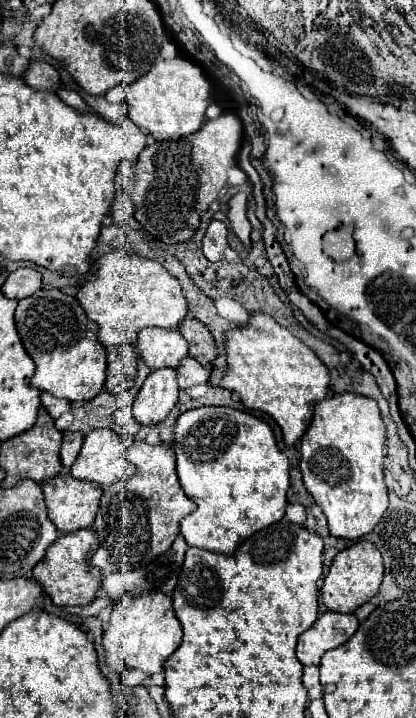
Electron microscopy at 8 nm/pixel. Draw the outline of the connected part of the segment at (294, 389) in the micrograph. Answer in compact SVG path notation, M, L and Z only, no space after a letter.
M261 312L251 314L249 326L227 332L227 368L221 386L237 392L245 408L273 416L283 430L287 446L301 442L313 420L315 404L331 396L327 366L309 346Z

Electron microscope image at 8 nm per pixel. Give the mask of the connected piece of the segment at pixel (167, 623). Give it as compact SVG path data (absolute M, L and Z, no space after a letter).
M161 592L137 598L125 594L111 614L109 630L103 634L105 662L113 672L121 672L123 668L127 668L127 670L141 670L147 676L159 674L163 670L165 660L179 648L179 644L181 644L181 624L175 618L171 598Z

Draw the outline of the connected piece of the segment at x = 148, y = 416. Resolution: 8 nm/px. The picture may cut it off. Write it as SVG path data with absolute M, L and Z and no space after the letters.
M173 368L153 370L145 378L133 402L133 418L143 426L159 424L173 410L177 398L179 398L179 386L175 370Z

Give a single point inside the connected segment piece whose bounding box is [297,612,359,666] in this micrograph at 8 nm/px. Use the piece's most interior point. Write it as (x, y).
(332, 629)

